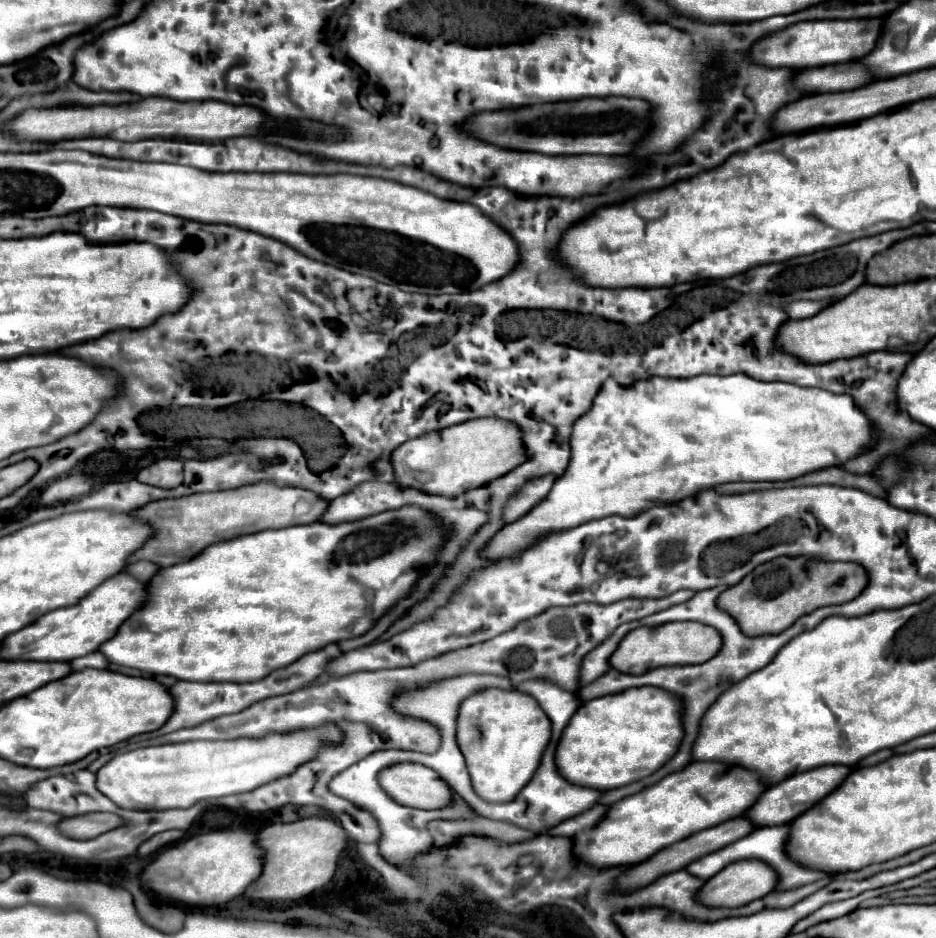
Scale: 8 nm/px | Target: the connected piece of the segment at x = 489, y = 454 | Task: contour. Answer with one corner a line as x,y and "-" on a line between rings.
490,417
464,421
446,427
440,433
428,433
424,437
406,441
394,449
394,453
390,455
394,481
400,487
416,487
430,495
462,495
464,491
482,487
490,479
496,479
520,465
526,457
520,437
522,433
514,423

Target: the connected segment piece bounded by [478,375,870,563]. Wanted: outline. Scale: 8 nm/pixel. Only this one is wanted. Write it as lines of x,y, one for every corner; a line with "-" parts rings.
698,375
698,377
692,377
692,379
652,377
652,379
642,379
640,383
636,383
632,387
620,387
618,383
612,383
608,379
608,381
604,381
604,387
594,397
592,407
580,419
576,419
576,425
572,425
572,431
570,431
570,463
568,463
564,475
560,475
554,481
550,493
538,505
534,505
520,519
504,525
504,531
500,531
500,535
494,535
480,549
478,555
484,561
490,561
490,563
500,563
504,559
514,559
516,555
520,555
520,551
524,551
524,547
536,545
542,537
548,537
550,533
566,531
566,529
578,527
578,525
582,525
586,521
602,519
602,517
608,517
608,515
632,517
632,515
638,515
640,511
646,511
648,507
654,507
654,505
680,503
682,499
692,497
692,495
696,495
696,493
700,493
704,489
714,489
720,483
734,483
734,481
788,481
788,479
796,479
796,477
812,473
816,469
842,465
850,457
858,455
864,447
868,447
868,443
870,443
868,419
860,409
856,409
852,397
834,395
834,393
824,391
824,389
808,389
808,387
798,387
798,385
790,385
790,383
764,383
764,381
752,379
748,375
728,375
728,377
722,377
722,375
720,377
718,375

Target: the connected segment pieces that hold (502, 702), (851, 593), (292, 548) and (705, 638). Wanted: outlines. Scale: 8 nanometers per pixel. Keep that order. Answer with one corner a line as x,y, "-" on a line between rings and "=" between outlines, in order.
484,689
484,691
468,697
460,705
458,735
456,737
458,737
460,751
466,757
466,765
468,765
474,793
488,803
508,803
532,779
532,775
540,763
542,751
550,741
550,719
544,715
540,705
526,693
520,693
516,689
510,689
510,691
=
778,557
758,565
738,585
720,593
718,607
736,619
744,635
772,635
788,629
800,615
808,615
818,607
852,601
860,595
866,583
868,575
856,563
806,563
802,557
=
402,507
398,511
386,511
380,515
372,515
362,521
354,523
340,523
340,525
326,525
326,523
312,523
312,525
296,525
286,529
266,529
250,535
242,535
230,541
220,541
206,551
200,551
200,555
192,557
188,563
176,563
172,567
158,569
146,589
146,599
140,609
136,609
130,619
122,623
122,627
116,631
112,639
108,639
104,645
100,645
100,653
114,665
130,667
144,671
148,675
170,675
180,681
198,681
198,683
212,683
212,681
256,681
272,673
274,669
286,667
288,663
294,663
298,657
302,657
306,651
316,651
328,643
340,641
340,639
352,639
362,633
366,633
378,617
382,617
398,599
402,599
410,587
416,583
420,569
426,567
436,559
436,547
442,541
440,525
436,523
436,517
418,509
418,507
=
682,621
682,623
664,623
658,627
638,627
630,631
610,655
610,665
620,673
642,675
650,669
664,665
696,665
712,659
720,649
720,635
708,625

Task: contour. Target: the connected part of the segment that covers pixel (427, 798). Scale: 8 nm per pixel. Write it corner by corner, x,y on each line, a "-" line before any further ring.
398,763
380,771
380,787
400,805
438,809
452,801
448,783
432,769
416,763

